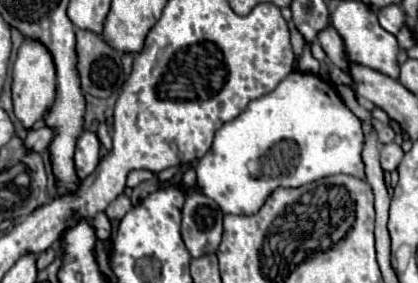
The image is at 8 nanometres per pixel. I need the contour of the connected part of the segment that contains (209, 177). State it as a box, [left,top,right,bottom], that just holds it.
[196,71,364,215]

